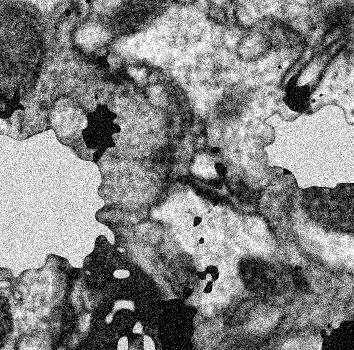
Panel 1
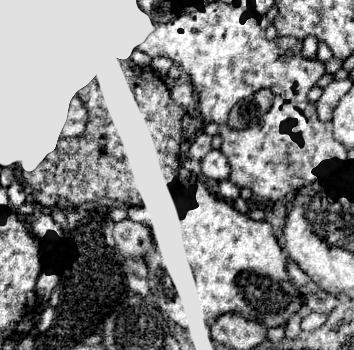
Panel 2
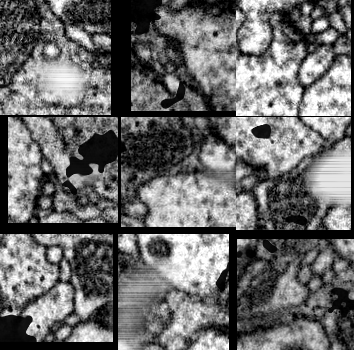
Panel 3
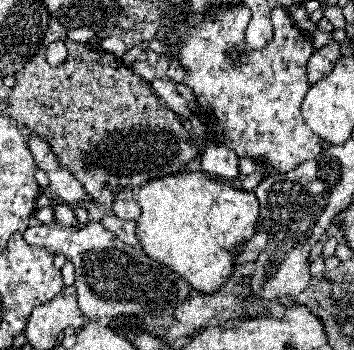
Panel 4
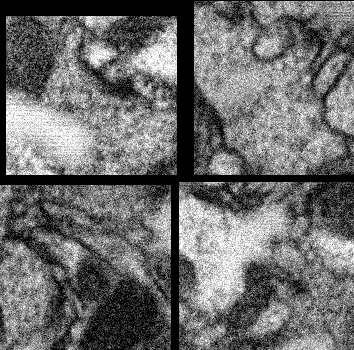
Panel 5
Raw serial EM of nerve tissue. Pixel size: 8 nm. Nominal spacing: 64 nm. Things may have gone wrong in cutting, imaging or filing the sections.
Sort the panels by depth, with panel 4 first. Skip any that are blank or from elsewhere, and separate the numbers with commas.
4, 3, 5, 1, 2

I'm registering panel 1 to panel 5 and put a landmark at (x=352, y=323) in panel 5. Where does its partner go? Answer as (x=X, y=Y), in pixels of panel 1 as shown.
(x=350, y=316)

